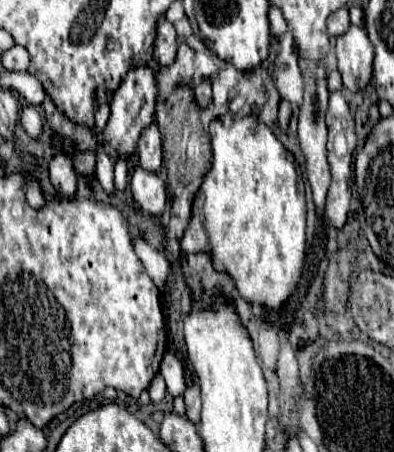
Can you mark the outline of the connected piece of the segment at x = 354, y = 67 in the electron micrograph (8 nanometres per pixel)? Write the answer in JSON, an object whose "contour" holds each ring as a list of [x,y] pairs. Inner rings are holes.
{"contour":[[[350,26],[346,34],[338,36],[336,42],[338,70],[344,80],[344,88],[352,94],[364,90],[372,76],[374,46],[362,26]]]}

